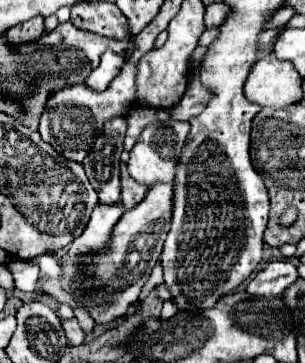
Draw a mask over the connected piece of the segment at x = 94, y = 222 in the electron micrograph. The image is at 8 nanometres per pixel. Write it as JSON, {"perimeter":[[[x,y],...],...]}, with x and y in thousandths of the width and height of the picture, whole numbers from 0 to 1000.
{"perimeter":[[[315,565],[269,647],[230,669],[230,691],[256,691],[256,702],[282,708],[354,686],[367,631],[400,598],[400,587],[400,565]]]}

